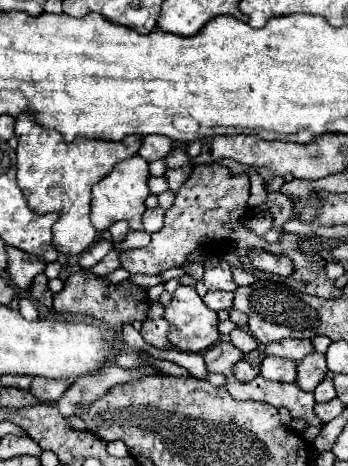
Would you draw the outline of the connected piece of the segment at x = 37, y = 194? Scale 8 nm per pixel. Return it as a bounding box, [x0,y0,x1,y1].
[16,112,142,254]

